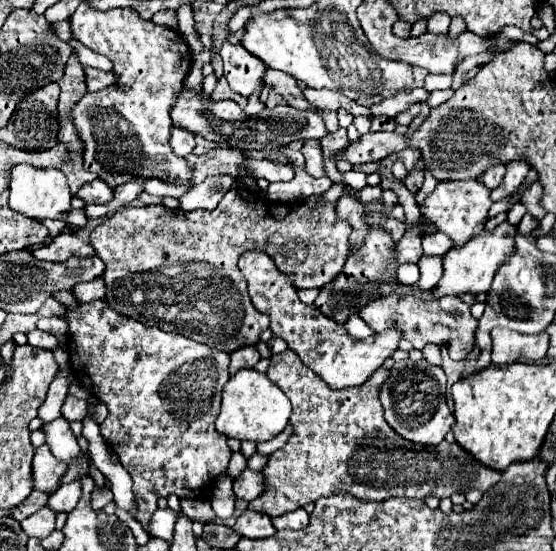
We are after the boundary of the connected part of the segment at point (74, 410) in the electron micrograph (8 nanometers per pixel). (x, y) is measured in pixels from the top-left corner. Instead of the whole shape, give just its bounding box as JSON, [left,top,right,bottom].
[61,393,87,421]

